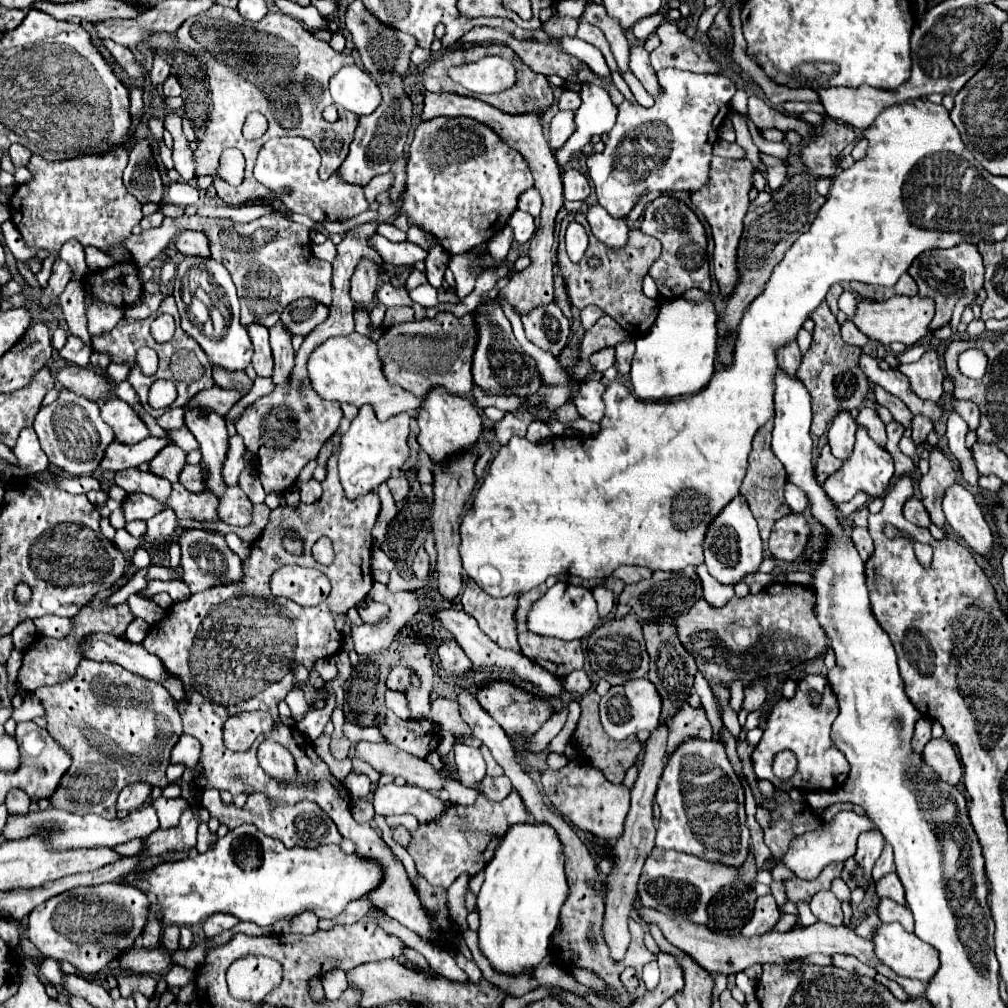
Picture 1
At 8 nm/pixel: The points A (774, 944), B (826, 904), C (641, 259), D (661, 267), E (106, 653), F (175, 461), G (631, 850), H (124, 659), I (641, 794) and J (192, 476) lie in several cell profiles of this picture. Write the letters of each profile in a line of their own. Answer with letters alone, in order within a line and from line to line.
A
B
C
D
E H
F
G I
J

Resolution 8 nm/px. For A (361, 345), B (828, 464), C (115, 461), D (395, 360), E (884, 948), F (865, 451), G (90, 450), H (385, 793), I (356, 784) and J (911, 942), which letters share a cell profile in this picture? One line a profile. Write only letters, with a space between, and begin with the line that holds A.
A
B
C
D
E J
F
G
H
I

